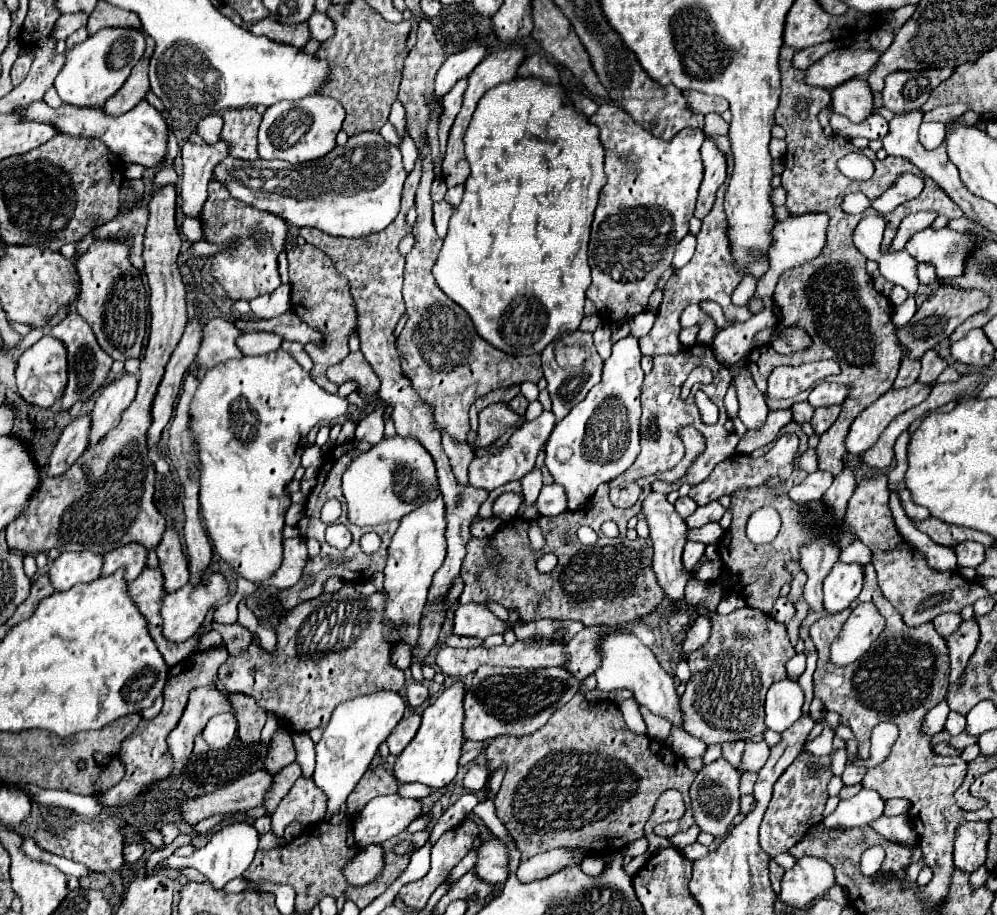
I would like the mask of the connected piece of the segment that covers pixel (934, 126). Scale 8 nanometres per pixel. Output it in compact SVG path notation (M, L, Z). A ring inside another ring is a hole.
M929 122L929 124L921 124L919 128L919 142L925 150L935 150L941 146L945 136L945 124L939 122Z

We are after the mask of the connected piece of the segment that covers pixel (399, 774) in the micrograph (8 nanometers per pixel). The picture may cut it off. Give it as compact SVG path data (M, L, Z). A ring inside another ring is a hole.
M457 682L449 686L433 704L425 708L419 732L395 760L393 774L399 782L403 784L421 782L432 788L441 788L453 782L457 774L457 762L461 756L461 744L465 742L463 740L463 692L465 692L463 684Z

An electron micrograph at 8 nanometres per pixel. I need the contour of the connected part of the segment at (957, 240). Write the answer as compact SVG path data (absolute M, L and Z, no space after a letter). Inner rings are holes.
M925 228L915 232L905 244L905 250L921 264L933 264L937 278L959 278L965 264L977 248L975 234L955 232L951 228Z

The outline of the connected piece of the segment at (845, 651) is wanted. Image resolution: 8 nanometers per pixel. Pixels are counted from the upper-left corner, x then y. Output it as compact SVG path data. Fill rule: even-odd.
M872 603L859 604L842 627L841 634L831 644L833 664L851 664L861 658L873 640L883 632L885 618Z

